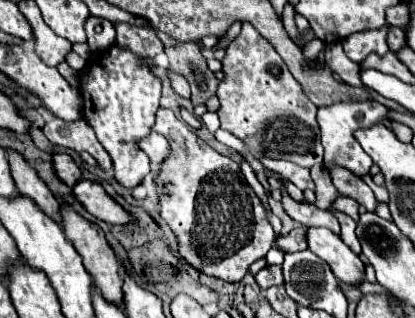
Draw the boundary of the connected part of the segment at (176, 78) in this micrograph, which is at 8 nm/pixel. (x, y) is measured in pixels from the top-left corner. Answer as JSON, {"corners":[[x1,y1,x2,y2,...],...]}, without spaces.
{"corners":[[168,71,168,79,170,79,170,85,172,85,172,89,180,95,180,97,184,97,184,99,190,99,190,85,188,85,188,81,180,75,180,73,174,73,174,71]]}

